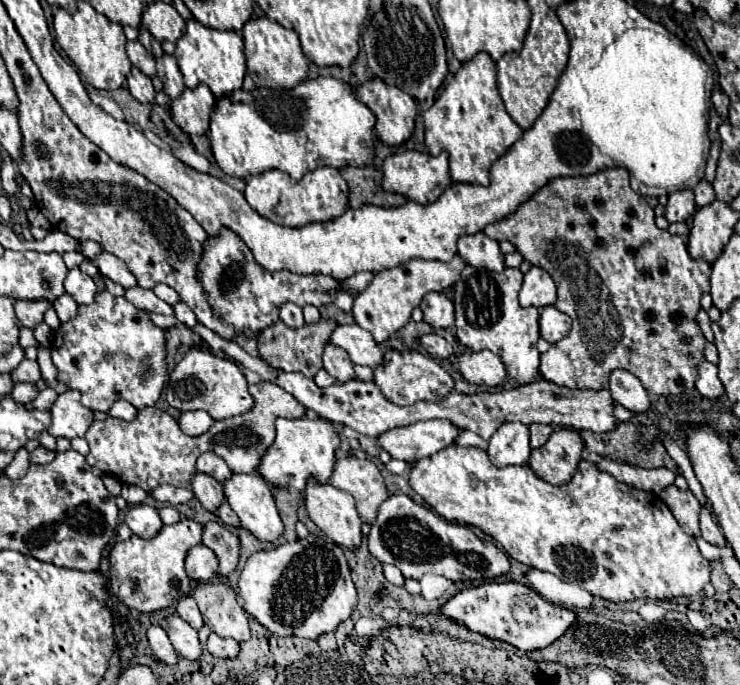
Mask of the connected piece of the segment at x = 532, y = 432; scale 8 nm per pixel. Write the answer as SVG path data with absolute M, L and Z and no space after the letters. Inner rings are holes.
M531 425L529 427L529 437L531 437L531 447L535 449L535 447L541 447L541 445L545 445L545 441L549 439L549 435L553 433L553 427L549 427L549 425Z

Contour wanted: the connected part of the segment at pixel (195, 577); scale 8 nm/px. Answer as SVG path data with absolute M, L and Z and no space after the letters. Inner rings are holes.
M205 545L191 547L191 551L187 551L187 557L185 557L185 571L193 585L197 585L199 581L203 581L203 583L211 581L217 571L215 553Z

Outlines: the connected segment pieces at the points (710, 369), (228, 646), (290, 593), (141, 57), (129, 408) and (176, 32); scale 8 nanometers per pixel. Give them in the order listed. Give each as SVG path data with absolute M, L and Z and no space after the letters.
M709 361L699 363L697 367L697 379L695 379L695 389L705 397L705 399L719 399L723 395L723 385L717 377L717 367Z
M215 633L209 635L205 649L213 655L213 657L221 657L221 659L235 659L239 655L239 643L235 639L223 639Z
M309 535L271 551L253 553L239 575L237 599L241 607L273 635L317 639L349 619L357 605L357 591L343 549L331 539Z
M127 41L127 55L133 67L143 71L147 77L155 77L155 57L139 41Z
M117 401L117 403L111 407L109 415L111 415L111 417L119 417L119 419L127 419L127 421L133 421L135 415L137 415L137 409L135 409L131 403L127 403L127 401Z
M151 3L143 13L143 27L157 39L157 41L171 41L175 43L185 33L185 21L175 11L173 5L167 3Z

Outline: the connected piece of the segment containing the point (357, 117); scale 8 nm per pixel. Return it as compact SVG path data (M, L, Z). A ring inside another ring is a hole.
M317 77L305 79L291 89L269 89L255 87L253 91L233 91L227 97L221 97L211 115L209 141L219 167L231 177L251 177L269 169L285 171L293 183L297 183L305 173L315 171L317 167L335 167L341 169L345 165L367 167L375 155L375 115L371 109L357 101L351 85L335 79L335 77Z

